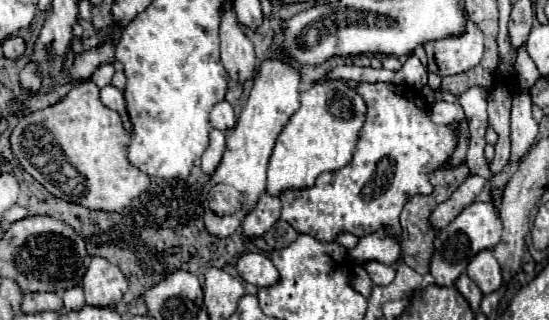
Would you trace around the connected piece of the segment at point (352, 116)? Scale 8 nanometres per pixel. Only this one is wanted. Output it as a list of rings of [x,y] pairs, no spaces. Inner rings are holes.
[[[342,80],[314,84],[300,98],[298,112],[280,132],[268,164],[266,190],[278,196],[286,188],[310,188],[322,172],[344,168],[358,144],[358,134],[366,122],[366,102]]]

